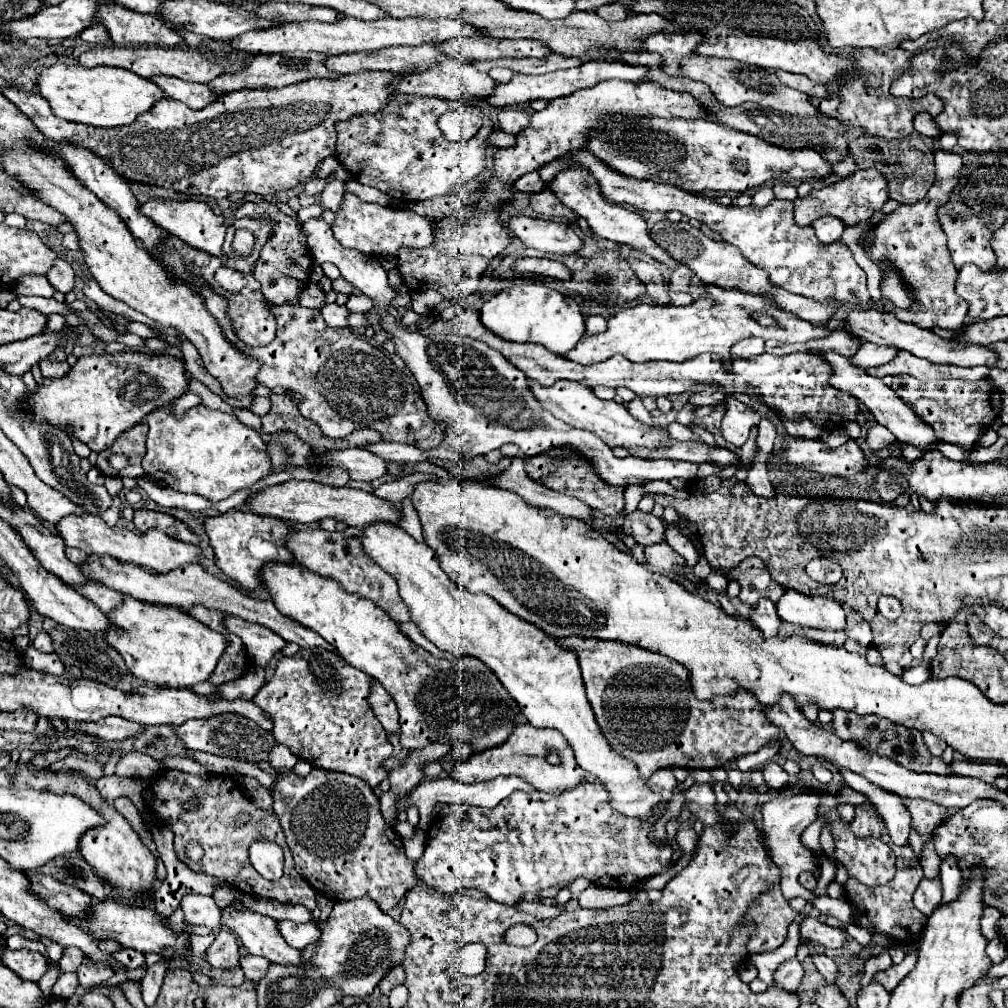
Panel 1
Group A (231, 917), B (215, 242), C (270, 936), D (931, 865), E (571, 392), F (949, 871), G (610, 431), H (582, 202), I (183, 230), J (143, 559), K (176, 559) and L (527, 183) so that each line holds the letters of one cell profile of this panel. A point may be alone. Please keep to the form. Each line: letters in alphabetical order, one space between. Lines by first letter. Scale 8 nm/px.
A C
B I
D
E G
F
H
J K
L

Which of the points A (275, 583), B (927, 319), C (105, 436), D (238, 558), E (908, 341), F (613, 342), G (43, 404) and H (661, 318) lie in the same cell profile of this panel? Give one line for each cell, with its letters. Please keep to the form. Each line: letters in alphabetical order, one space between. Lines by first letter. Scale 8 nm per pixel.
A
B
C G
D
E
F H

